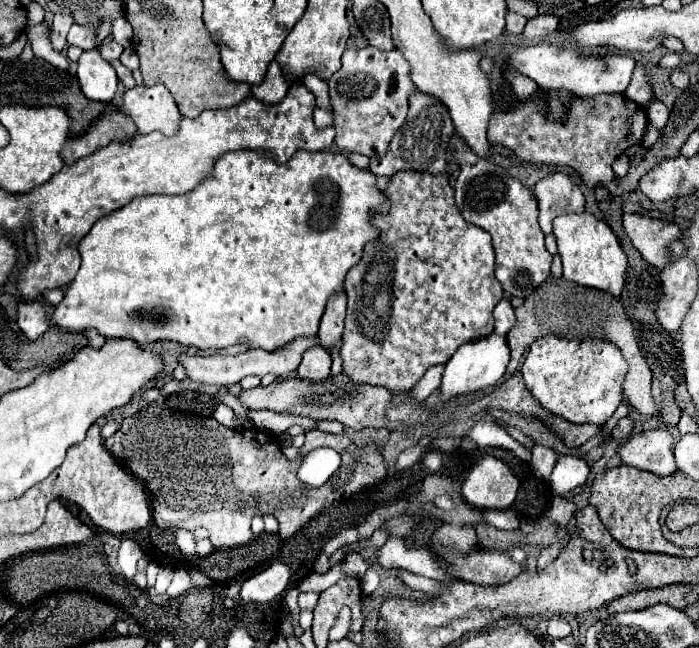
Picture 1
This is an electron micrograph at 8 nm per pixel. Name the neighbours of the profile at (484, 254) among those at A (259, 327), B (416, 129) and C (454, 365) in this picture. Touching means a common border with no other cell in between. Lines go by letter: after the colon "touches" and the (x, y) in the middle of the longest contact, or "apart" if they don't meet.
A: touches (364, 244)
B: touches (417, 170)
C: touches (468, 341)

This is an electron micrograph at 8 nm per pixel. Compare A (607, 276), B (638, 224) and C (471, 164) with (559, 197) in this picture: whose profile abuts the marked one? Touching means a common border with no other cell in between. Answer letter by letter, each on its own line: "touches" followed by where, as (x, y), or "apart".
A: touches (564, 213)
B: apart
C: touches (538, 212)

